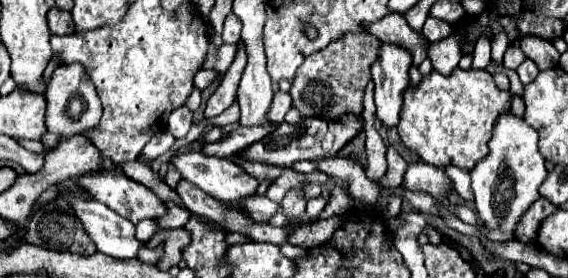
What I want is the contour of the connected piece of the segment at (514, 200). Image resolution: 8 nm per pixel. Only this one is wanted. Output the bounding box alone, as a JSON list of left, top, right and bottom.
[470,112,548,242]

